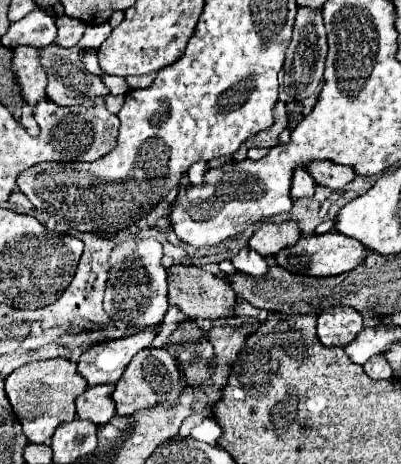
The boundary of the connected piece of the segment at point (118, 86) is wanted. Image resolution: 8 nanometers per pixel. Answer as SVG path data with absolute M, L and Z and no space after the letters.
M102 74L100 78L106 82L106 88L110 90L110 94L126 94L128 92L128 86L126 86L126 82L122 78L108 76L108 74Z

